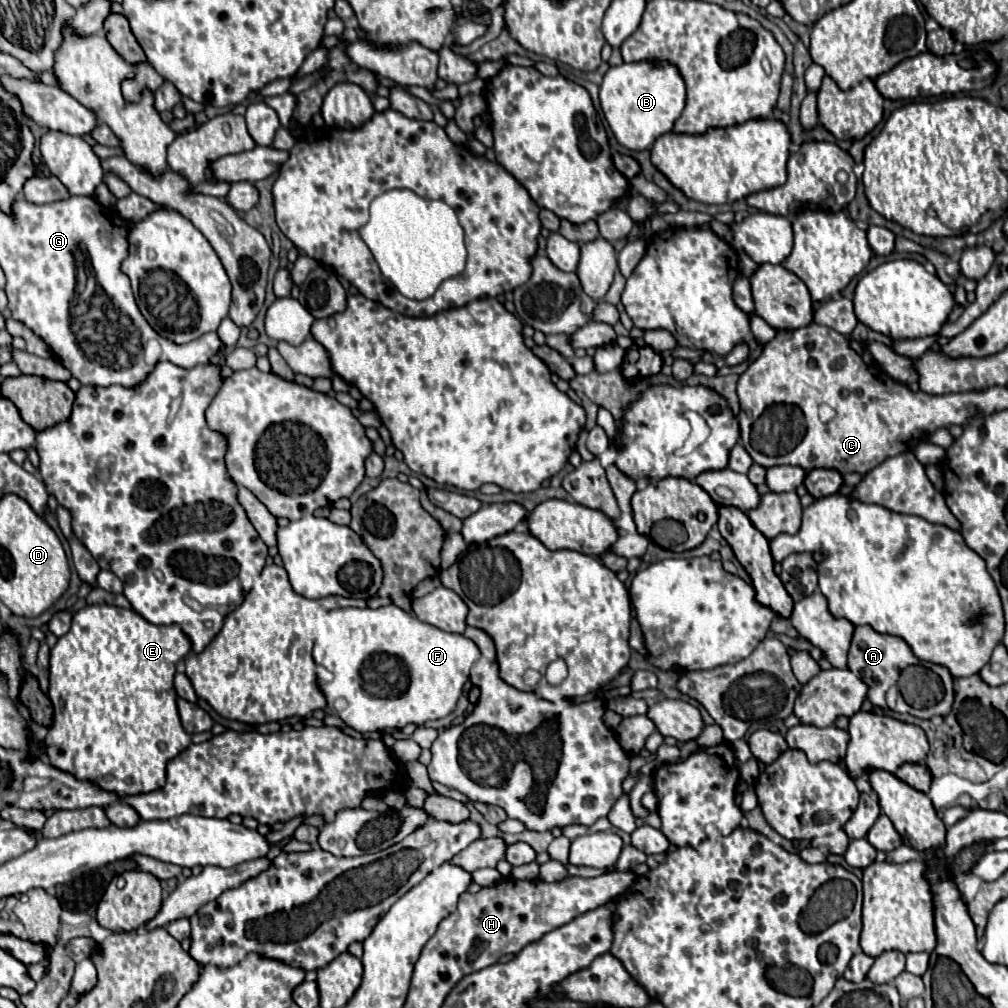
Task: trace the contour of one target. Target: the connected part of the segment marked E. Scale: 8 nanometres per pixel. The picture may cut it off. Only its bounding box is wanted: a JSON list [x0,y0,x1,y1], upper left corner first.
[44,604,190,796]

